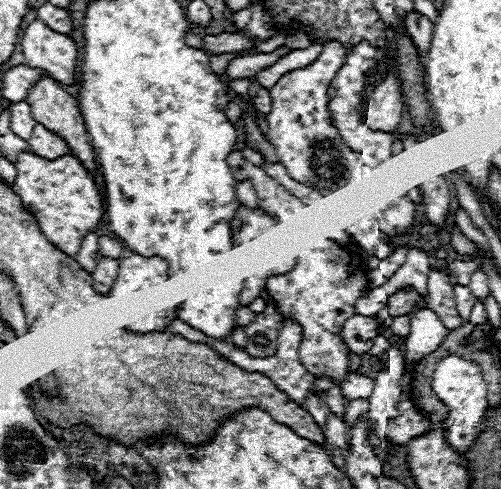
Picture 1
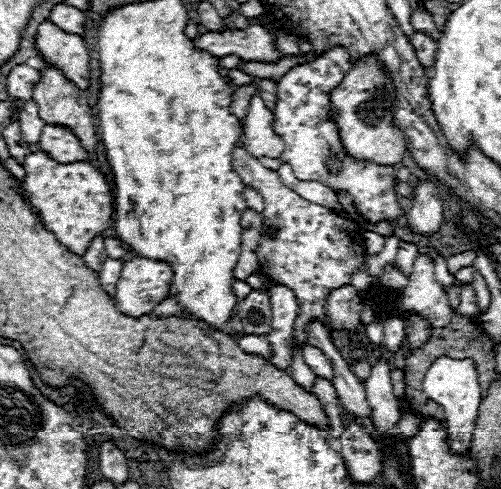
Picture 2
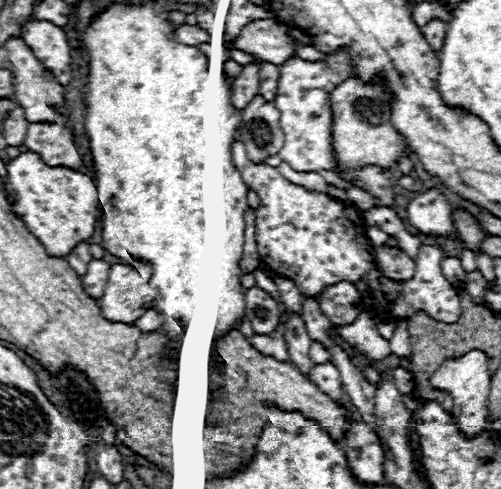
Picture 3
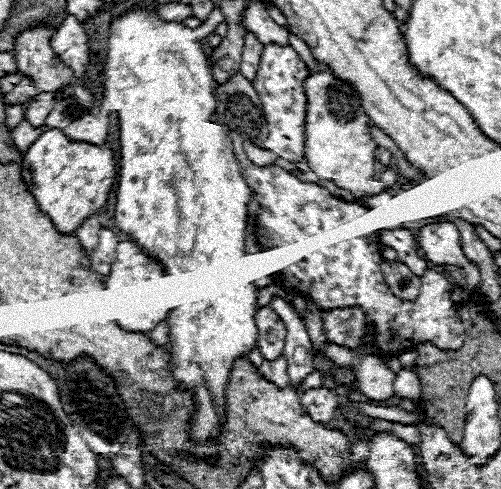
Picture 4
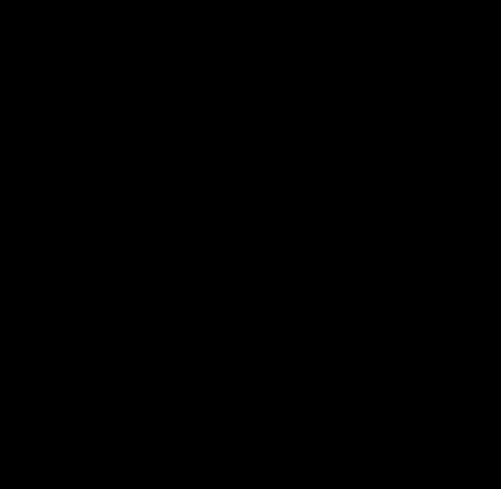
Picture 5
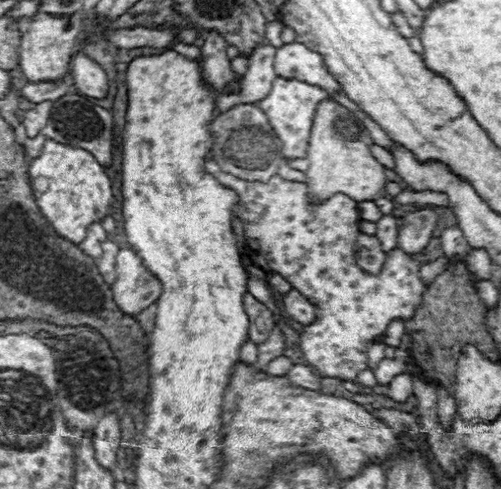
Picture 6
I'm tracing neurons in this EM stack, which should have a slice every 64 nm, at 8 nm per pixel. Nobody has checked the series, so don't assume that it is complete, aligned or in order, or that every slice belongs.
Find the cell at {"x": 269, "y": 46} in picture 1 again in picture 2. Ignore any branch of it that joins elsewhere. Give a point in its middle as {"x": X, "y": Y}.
{"x": 286, "y": 42}

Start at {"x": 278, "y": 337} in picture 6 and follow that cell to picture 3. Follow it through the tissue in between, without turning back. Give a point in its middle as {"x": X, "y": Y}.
{"x": 274, "y": 345}

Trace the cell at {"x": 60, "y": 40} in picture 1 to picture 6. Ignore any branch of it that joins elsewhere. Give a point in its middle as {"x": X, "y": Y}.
{"x": 93, "y": 83}

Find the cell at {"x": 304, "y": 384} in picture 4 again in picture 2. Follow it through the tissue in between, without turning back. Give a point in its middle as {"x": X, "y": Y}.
{"x": 316, "y": 361}

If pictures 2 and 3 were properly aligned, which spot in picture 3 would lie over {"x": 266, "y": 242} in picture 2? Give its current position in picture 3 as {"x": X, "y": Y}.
{"x": 267, "y": 235}

